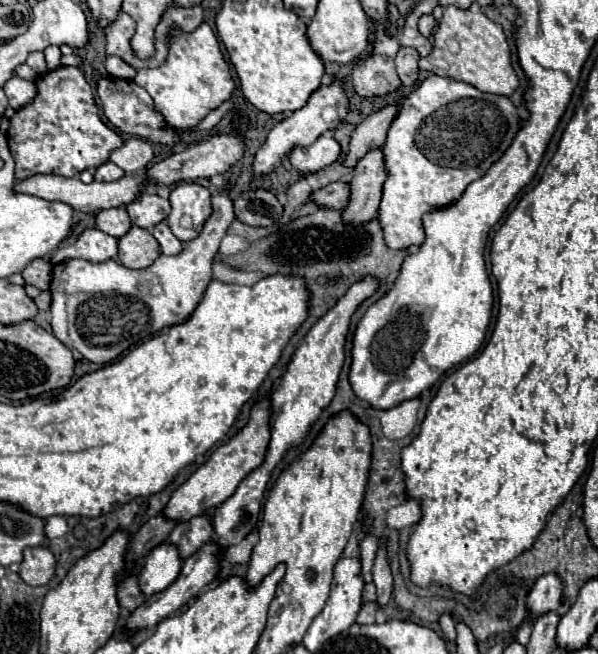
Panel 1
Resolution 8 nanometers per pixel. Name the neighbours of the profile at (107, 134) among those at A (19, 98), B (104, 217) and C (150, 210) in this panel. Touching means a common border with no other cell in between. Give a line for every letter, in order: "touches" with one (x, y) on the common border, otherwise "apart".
A: touches (31, 99)
B: apart
C: apart

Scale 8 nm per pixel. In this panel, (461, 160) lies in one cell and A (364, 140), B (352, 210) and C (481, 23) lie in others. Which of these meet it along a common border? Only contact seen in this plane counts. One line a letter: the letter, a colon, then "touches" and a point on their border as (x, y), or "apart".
A: touches (389, 126)
B: touches (383, 181)
C: touches (468, 84)

